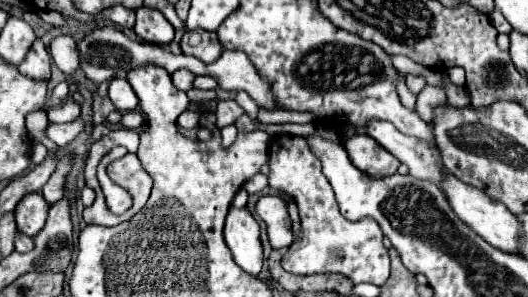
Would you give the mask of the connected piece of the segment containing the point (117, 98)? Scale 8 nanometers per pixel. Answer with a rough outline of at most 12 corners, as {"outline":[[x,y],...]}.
{"outline":[[125,77],[111,79],[109,99],[117,111],[137,109],[139,99]]}

